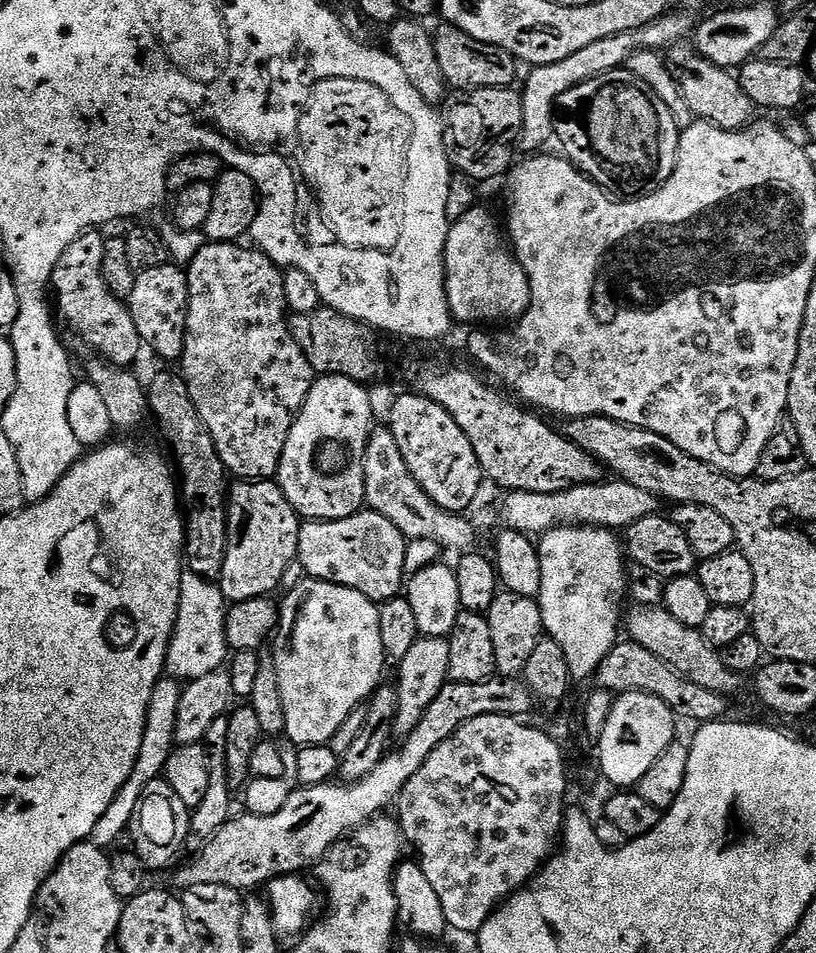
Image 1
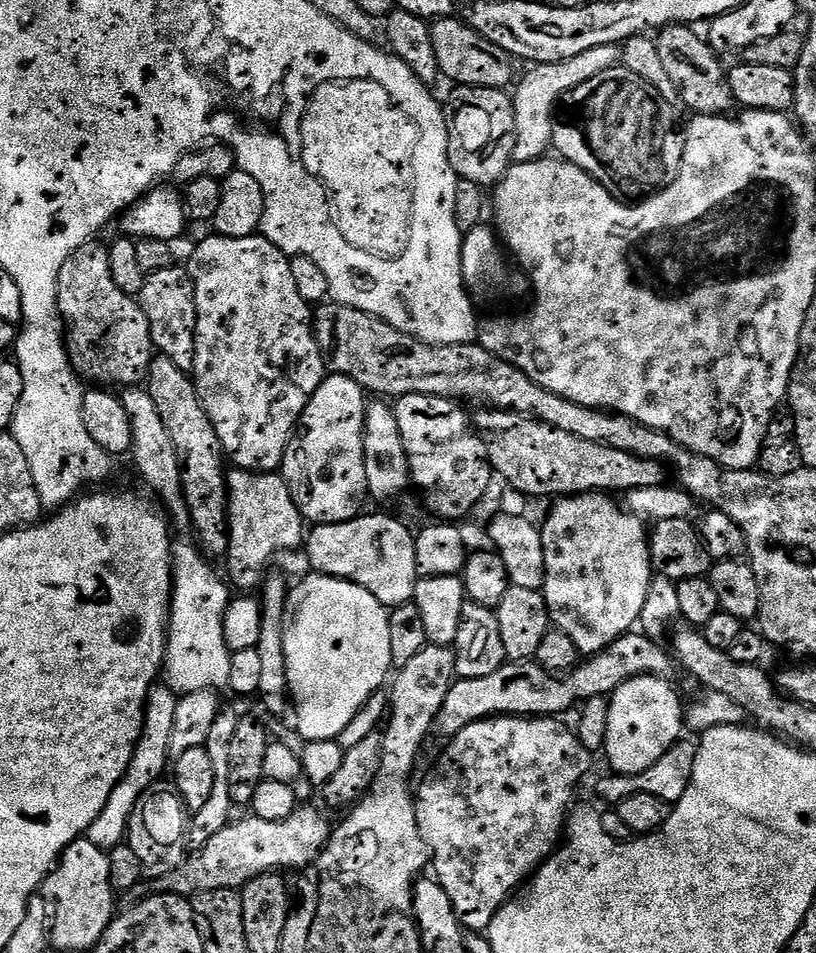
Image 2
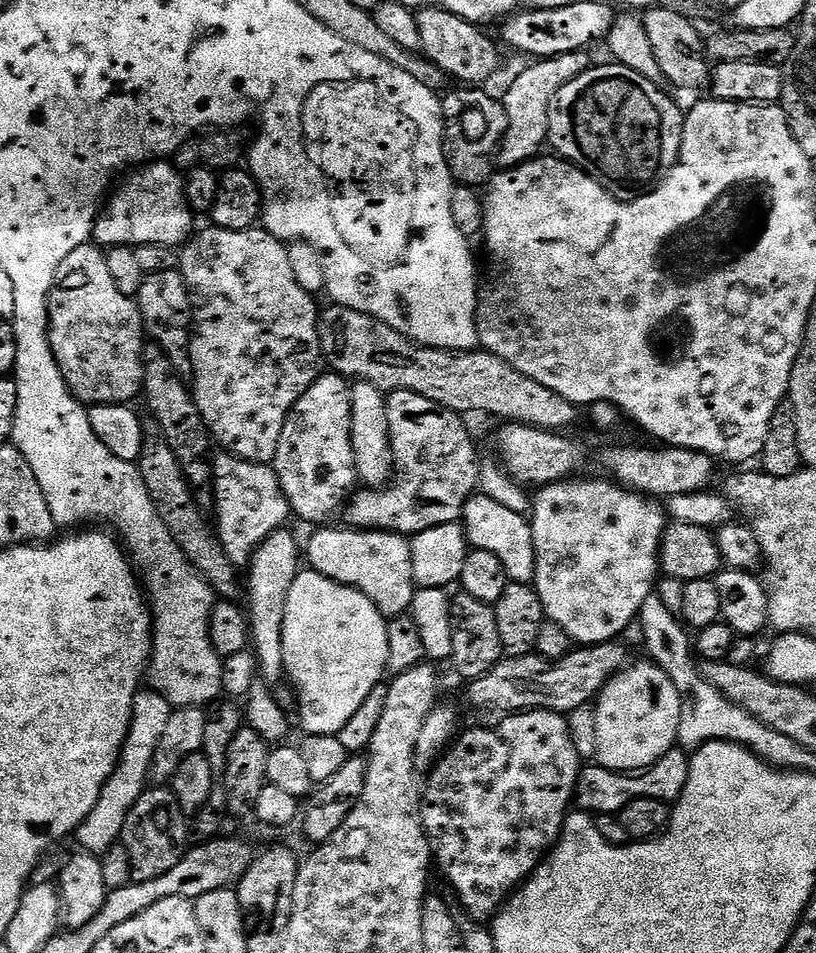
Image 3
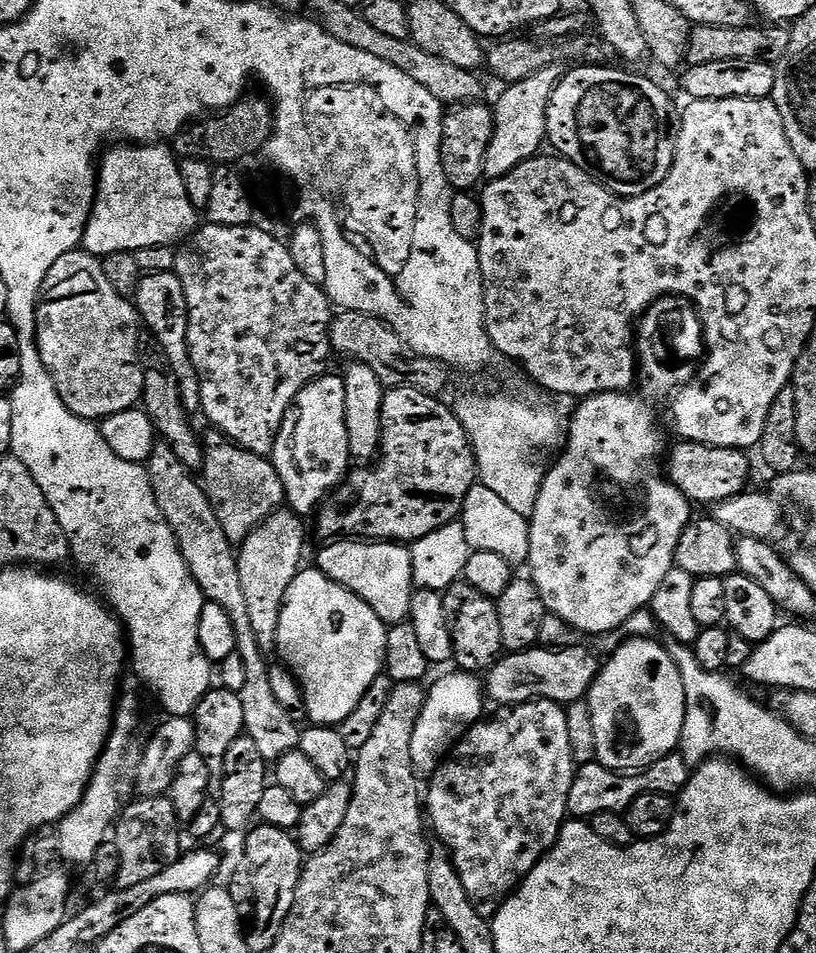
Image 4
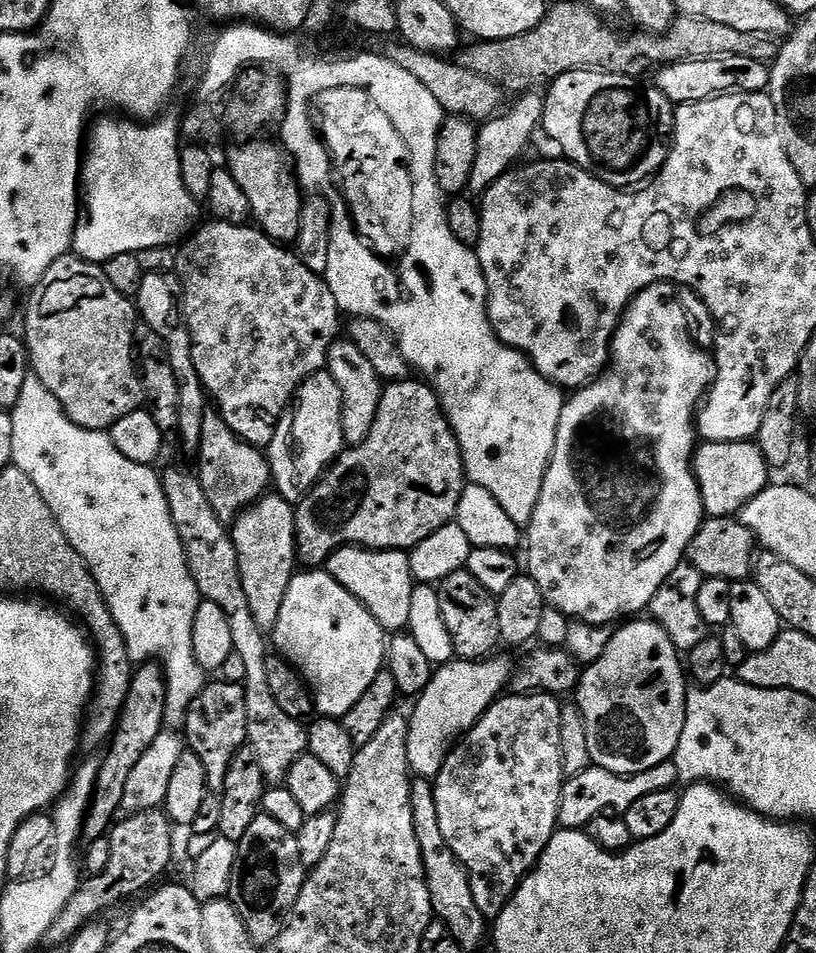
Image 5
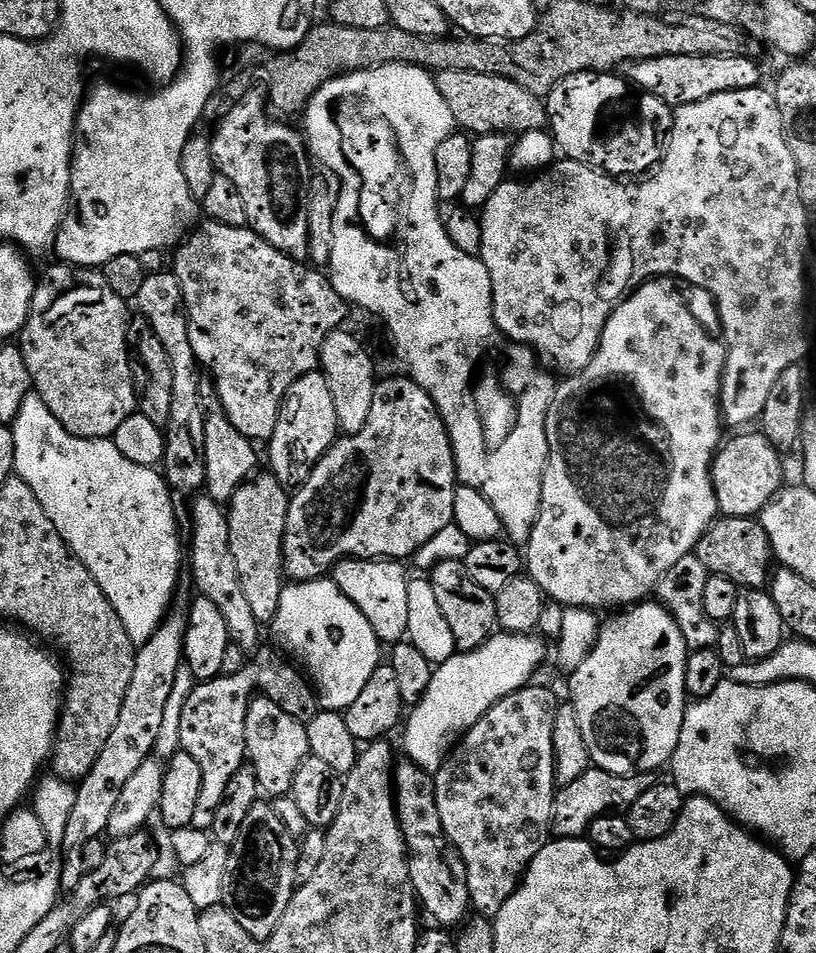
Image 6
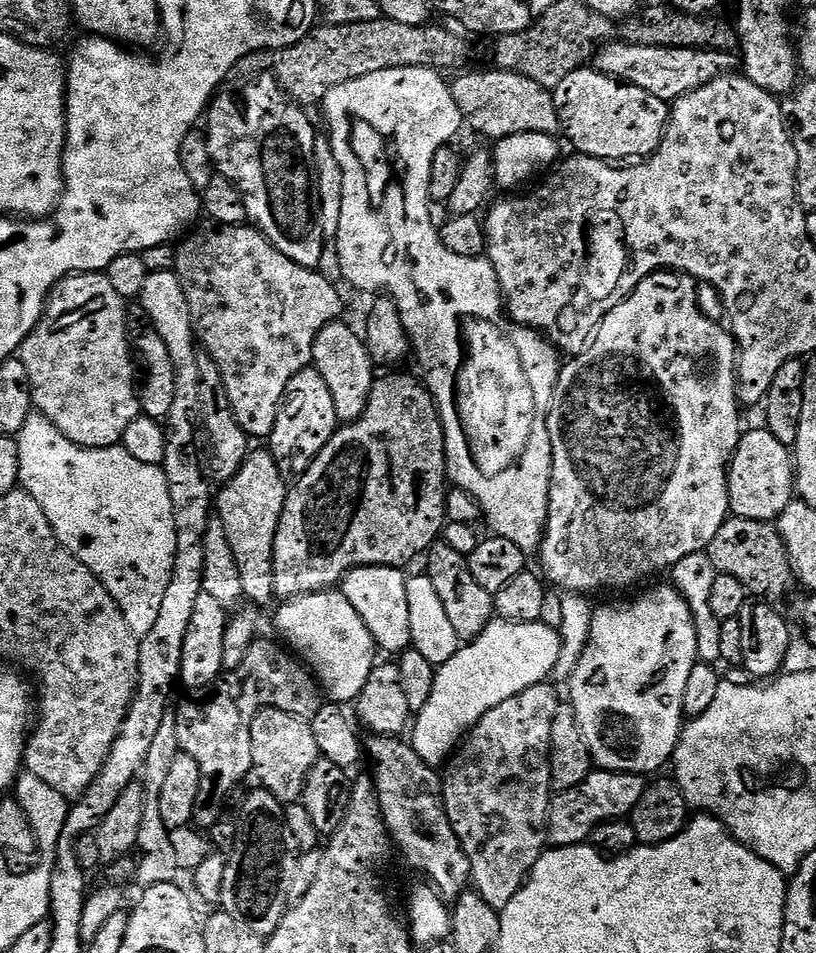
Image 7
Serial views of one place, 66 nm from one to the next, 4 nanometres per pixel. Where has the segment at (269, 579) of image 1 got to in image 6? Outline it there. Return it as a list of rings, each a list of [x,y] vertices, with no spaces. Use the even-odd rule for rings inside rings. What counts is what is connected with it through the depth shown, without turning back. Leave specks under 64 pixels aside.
[[[201,379],[200,397],[204,403],[204,417],[206,418],[206,482],[204,488],[211,500],[224,506],[257,471],[257,445],[246,439],[238,430],[234,430],[230,418],[226,418],[224,407],[220,405],[220,397],[216,395],[216,386],[211,379]]]

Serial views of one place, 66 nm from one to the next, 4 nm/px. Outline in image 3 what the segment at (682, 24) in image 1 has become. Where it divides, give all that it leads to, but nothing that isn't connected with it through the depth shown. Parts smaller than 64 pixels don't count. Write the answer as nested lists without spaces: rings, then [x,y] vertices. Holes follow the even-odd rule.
[[[587,51],[571,52],[555,58],[540,58],[529,68],[524,68],[512,80],[508,93],[502,99],[502,116],[506,127],[498,145],[498,164],[501,169],[517,168],[528,160],[541,155],[540,147],[545,147],[548,138],[548,111],[554,94],[566,82],[587,72],[590,67]]]

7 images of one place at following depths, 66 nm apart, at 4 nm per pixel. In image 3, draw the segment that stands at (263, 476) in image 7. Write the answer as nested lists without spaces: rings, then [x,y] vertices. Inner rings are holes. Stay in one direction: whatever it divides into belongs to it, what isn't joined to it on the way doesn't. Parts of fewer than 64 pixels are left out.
[[[288,531],[270,534],[270,538],[266,538],[262,546],[258,546],[246,568],[246,611],[250,644],[254,649],[259,679],[269,686],[276,686],[286,676],[282,654],[282,622],[286,622],[286,598],[290,598],[290,586],[294,586],[296,573],[302,568],[301,541],[299,544],[295,534]]]

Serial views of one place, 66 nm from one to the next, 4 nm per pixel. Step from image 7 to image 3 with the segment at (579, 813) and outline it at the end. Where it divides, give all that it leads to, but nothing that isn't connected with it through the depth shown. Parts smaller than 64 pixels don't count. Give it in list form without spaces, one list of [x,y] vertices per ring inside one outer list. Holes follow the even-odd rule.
[[[677,746],[670,749],[662,758],[658,758],[658,762],[654,762],[639,774],[612,772],[608,768],[599,766],[585,767],[576,783],[574,800],[583,811],[589,814],[618,814],[627,804],[638,798],[654,798],[669,802],[679,800],[682,790],[686,790],[686,782],[689,778],[689,753]]]

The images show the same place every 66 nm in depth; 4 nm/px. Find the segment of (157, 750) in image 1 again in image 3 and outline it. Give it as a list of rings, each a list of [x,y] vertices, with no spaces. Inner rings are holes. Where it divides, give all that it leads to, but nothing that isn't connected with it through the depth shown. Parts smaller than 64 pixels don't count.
[[[141,690],[136,693],[136,701],[134,702],[134,710],[132,711],[131,730],[126,742],[121,748],[120,758],[116,765],[116,769],[112,772],[111,778],[107,780],[107,784],[103,788],[103,794],[94,810],[88,815],[87,820],[77,828],[76,839],[78,838],[80,842],[79,847],[83,851],[87,851],[92,855],[101,856],[110,848],[110,846],[120,840],[120,834],[122,826],[125,824],[126,814],[133,808],[134,802],[138,800],[148,786],[154,750],[158,750],[159,739],[162,738],[162,730],[166,730],[166,725],[170,723],[173,711],[172,703],[170,703],[160,692],[155,690]]]

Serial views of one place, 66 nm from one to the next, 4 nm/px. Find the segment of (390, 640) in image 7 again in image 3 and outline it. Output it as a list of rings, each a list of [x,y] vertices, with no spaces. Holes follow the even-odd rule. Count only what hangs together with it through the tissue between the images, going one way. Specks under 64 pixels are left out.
[[[324,526],[316,532],[312,537],[309,538],[308,544],[306,540],[306,560],[310,563],[311,571],[322,574],[326,578],[331,580],[337,580],[339,584],[345,584],[348,588],[357,588],[362,594],[366,594],[366,598],[370,598],[370,602],[374,602],[374,606],[377,610],[383,614],[386,618],[391,618],[393,616],[405,615],[412,607],[412,600],[415,598],[418,591],[418,585],[416,579],[414,578],[414,566],[412,565],[412,546],[407,536],[400,536],[397,532],[378,532],[375,530],[357,530],[355,528],[350,528],[347,526],[339,526],[340,528],[328,528],[332,526]]]

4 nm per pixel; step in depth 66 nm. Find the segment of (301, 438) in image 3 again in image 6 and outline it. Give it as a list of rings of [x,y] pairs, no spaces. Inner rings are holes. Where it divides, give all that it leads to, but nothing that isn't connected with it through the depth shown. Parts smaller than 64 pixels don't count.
[[[317,370],[306,374],[302,378],[298,378],[290,386],[290,390],[286,394],[284,404],[280,407],[278,426],[274,430],[272,439],[267,441],[266,444],[266,448],[268,448],[268,460],[272,463],[272,468],[270,468],[271,475],[276,476],[278,482],[289,490],[299,488],[300,485],[306,482],[306,478],[310,478],[310,474],[314,470],[316,463],[336,443],[339,432],[340,423],[338,422],[338,414],[334,414],[334,394],[330,390],[330,382],[324,376],[323,371]]]

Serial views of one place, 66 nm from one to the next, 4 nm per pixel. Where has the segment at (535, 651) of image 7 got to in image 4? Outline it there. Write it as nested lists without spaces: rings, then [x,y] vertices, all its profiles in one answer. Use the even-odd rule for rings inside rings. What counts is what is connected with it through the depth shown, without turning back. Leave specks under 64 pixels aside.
[[[452,670],[449,676],[436,680],[427,689],[420,717],[416,719],[414,732],[410,738],[410,758],[412,771],[417,777],[430,778],[444,763],[450,749],[460,737],[477,723],[480,711],[486,705],[486,688],[479,675],[471,672]]]

